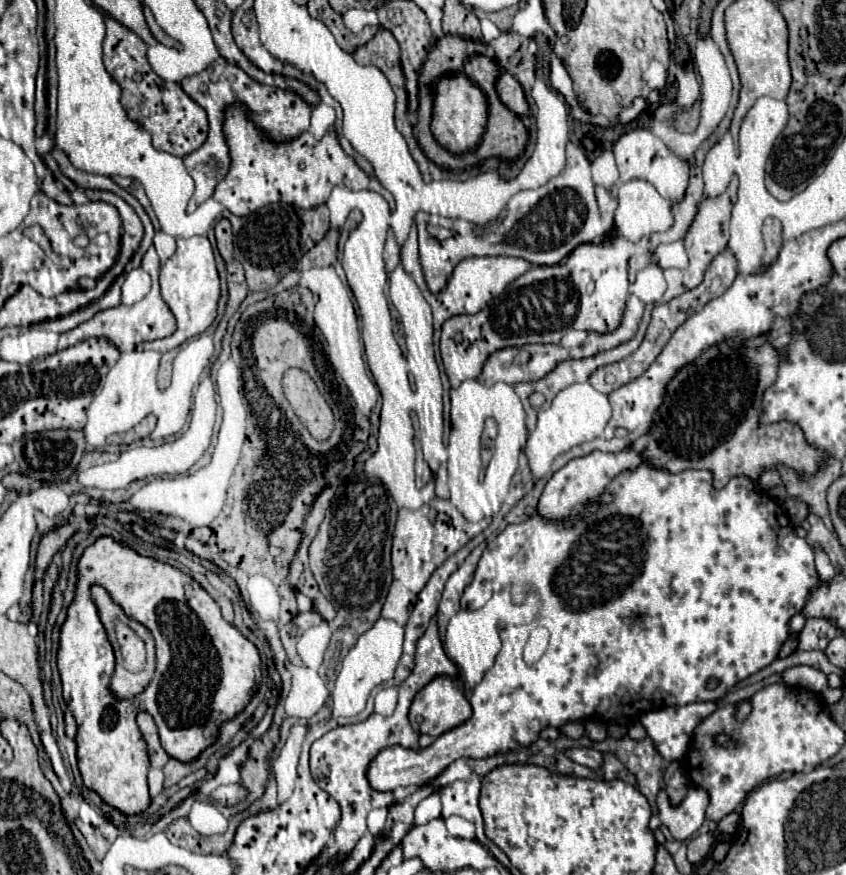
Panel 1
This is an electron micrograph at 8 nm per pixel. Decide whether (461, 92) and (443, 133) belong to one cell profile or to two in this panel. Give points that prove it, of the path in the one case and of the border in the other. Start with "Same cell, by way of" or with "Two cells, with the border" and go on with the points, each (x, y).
Same cell, by way of (440, 124)

